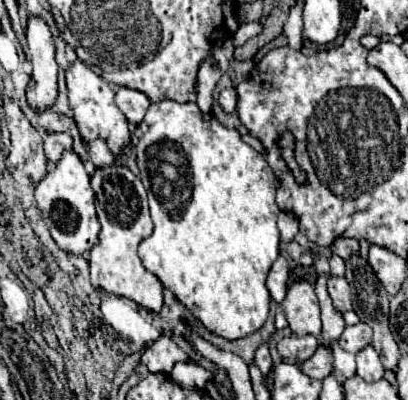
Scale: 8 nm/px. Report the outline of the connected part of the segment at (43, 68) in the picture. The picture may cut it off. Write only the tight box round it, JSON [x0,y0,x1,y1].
[27,16,57,112]

